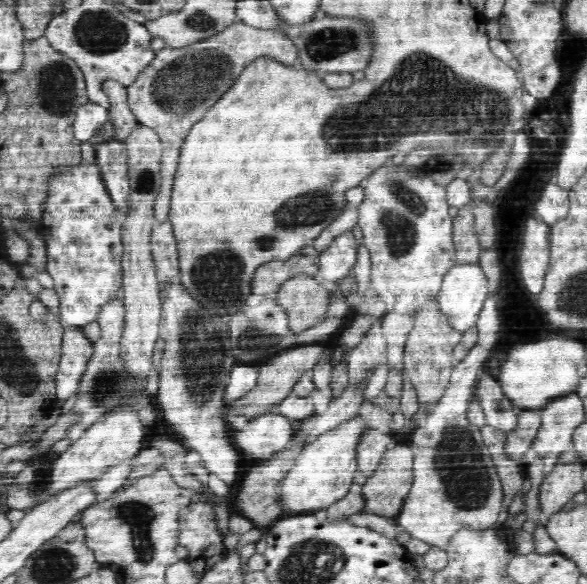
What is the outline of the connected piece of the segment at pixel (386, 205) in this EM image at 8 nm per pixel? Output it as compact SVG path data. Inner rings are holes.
M401 157L386 161L381 168L359 183L364 190L357 206L358 225L363 232L363 243L370 255L371 278L377 294L391 312L415 316L425 302L435 298L445 273L456 265L456 251L452 239L454 220L449 215L447 188L435 184L430 178L417 178L402 169Z

